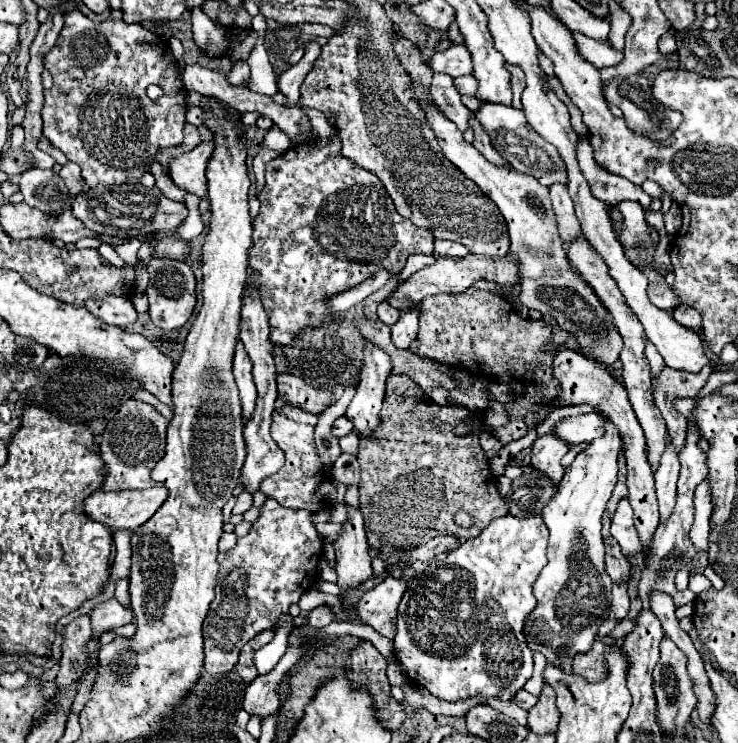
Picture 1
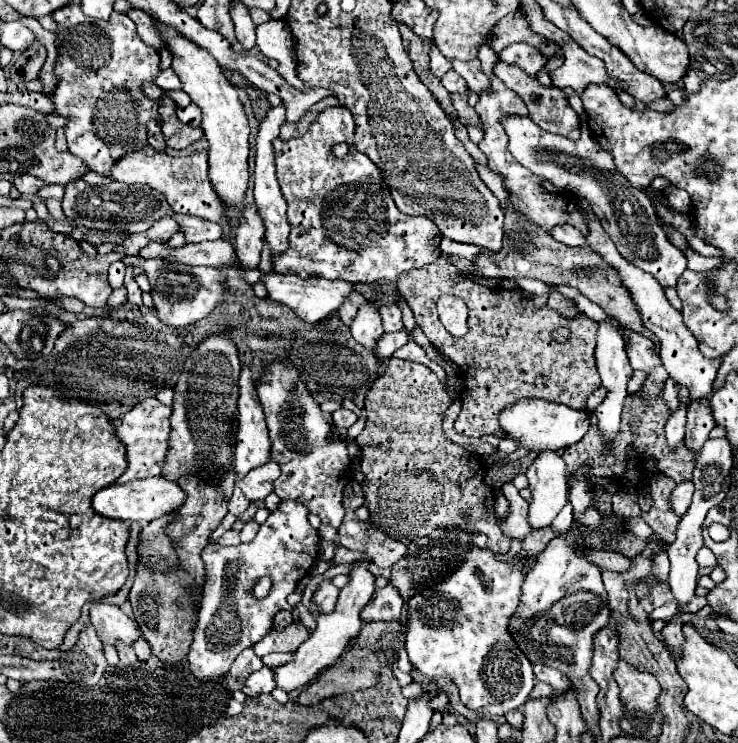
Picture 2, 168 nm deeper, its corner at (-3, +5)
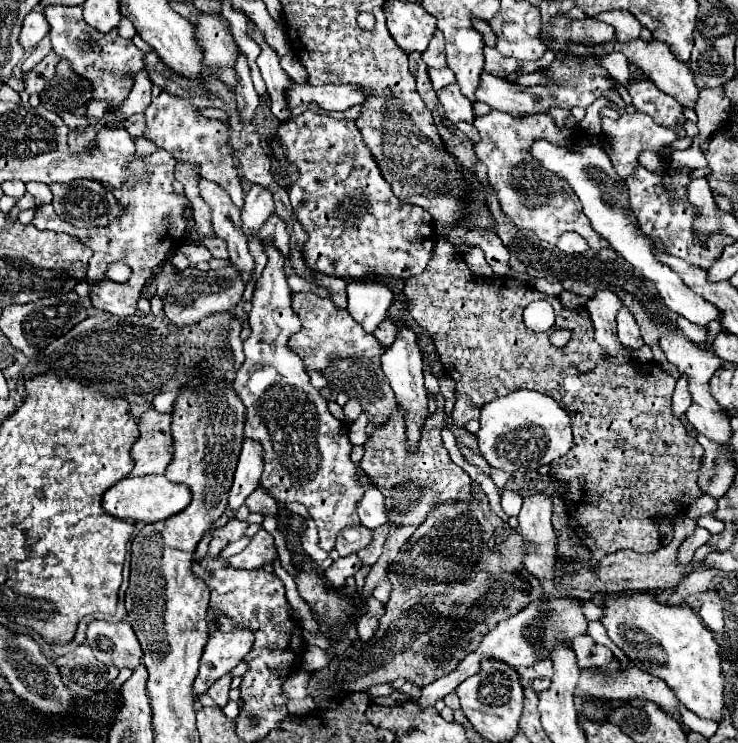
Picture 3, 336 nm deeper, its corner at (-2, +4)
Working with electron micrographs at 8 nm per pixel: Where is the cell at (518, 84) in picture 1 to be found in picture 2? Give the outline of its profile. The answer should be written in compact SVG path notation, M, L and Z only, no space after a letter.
M518 42L518 44L510 44L508 48L504 48L500 52L500 60L506 64L516 64L520 66L530 78L536 78L536 74L542 70L542 66L546 64L546 58L532 46Z

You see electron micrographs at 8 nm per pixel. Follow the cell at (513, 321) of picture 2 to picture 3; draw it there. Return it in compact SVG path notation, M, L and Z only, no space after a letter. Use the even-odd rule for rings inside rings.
M437 239L435 241L435 249L433 249L433 255L431 255L431 261L427 263L427 269L419 275L419 277L411 277L405 281L405 291L403 291L409 299L409 313L413 315L413 319L433 337L433 343L435 343L435 349L439 353L439 361L443 363L445 367L445 373L455 381L455 407L451 411L451 417L455 421L457 427L463 427L467 421L471 419L477 419L479 417L479 409L483 407L485 401L491 401L495 399L495 395L507 395L511 391L517 391L517 389L533 389L533 391L539 391L539 393L545 393L549 397L553 397L571 417L571 425L573 425L573 447L567 451L566 455L559 458L559 461L553 461L551 463L551 471L549 475L555 477L557 481L565 483L567 485L567 491L563 495L563 501L565 501L565 507L567 507L567 513L569 513L569 523L575 531L575 535L579 537L579 541L591 551L591 561L599 561L603 555L611 555L619 549L633 549L637 553L653 553L659 549L659 529L657 529L657 519L661 517L667 517L667 515L673 515L677 513L680 515L687 512L689 505L695 501L695 497L691 497L691 493L703 493L697 485L697 475L699 475L699 467L701 467L701 459L703 459L703 447L697 443L695 437L687 437L687 431L683 427L683 423L673 415L671 411L671 395L673 395L673 389L675 389L675 379L665 373L661 369L659 363L655 361L647 361L647 363L641 363L641 361L631 361L623 367L613 367L613 365L607 365L605 363L605 357L607 353L597 345L595 337L593 337L593 325L591 325L591 319L587 317L587 309L581 307L581 309L565 309L557 297L549 297L549 295L543 295L539 293L537 289L533 289L533 285L525 285L525 283L517 283L515 279L509 279L509 277L496 277L494 281L487 280L486 278L472 274L472 272L467 267L467 264L464 262L461 253L457 251L457 247L453 243L449 243L447 239ZM537 299L545 299L547 303L553 305L555 313L557 313L557 321L555 321L555 327L547 333L535 333L531 329L525 327L523 319L521 319L521 313L525 309L525 305L529 305L531 301L537 301ZM557 329L567 329L571 331L571 339L565 347L553 347L549 337L553 331ZM587 359L593 359L597 361L597 367L595 371L591 373L585 373L581 375L577 371L577 365L581 361L587 361Z

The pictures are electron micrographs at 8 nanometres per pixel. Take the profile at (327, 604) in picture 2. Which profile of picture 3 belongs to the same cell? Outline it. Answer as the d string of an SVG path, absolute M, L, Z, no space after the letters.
M351 553L351 555L347 555L347 557L341 557L341 559L333 561L333 565L325 571L325 579L327 579L327 583L329 583L331 587L341 589L343 583L345 583L345 579L347 579L349 575L355 575L355 573L361 569L361 565L363 565L363 563L359 561L357 553Z

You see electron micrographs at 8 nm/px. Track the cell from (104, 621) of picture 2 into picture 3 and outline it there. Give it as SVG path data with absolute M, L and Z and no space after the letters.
M91 621L87 625L87 645L93 649L97 661L115 665L117 669L135 669L141 665L141 645L129 623Z

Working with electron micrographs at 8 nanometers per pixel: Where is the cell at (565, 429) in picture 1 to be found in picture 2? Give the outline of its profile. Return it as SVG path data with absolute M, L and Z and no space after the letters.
M520 400L500 412L500 426L508 438L520 440L520 446L528 450L562 450L576 444L590 428L590 416L582 410L572 410L546 400Z

